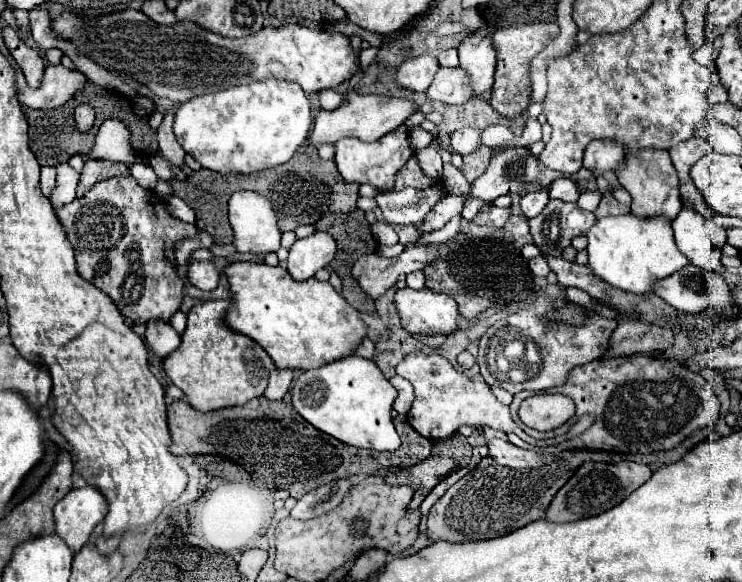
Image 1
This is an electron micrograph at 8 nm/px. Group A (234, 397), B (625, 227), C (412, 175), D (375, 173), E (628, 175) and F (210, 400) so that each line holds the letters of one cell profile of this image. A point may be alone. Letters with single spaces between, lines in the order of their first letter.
A F
B
C
D
E

